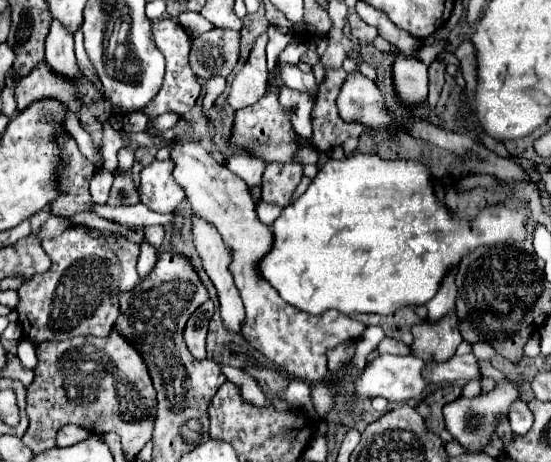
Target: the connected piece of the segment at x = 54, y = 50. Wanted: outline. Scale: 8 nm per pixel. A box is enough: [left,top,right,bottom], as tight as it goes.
[46,21,80,81]

